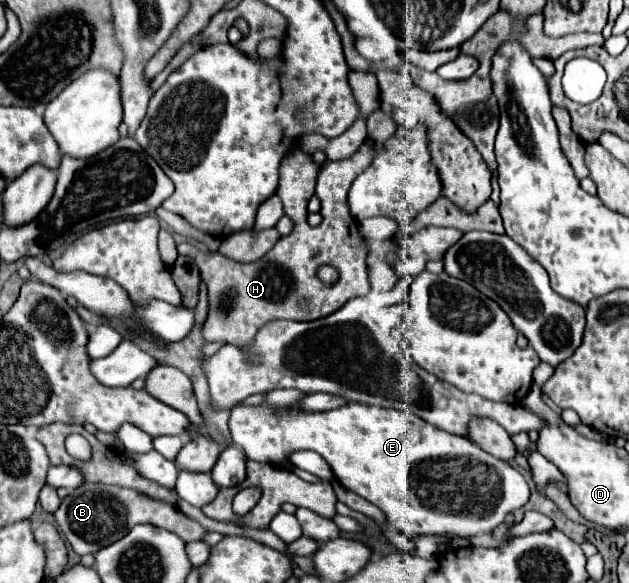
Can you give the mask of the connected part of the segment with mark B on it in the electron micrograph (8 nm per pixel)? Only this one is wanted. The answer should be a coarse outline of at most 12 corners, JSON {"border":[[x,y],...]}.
{"border":[[82,483],[54,513],[78,555],[150,523],[198,541],[206,533],[168,503]]}

